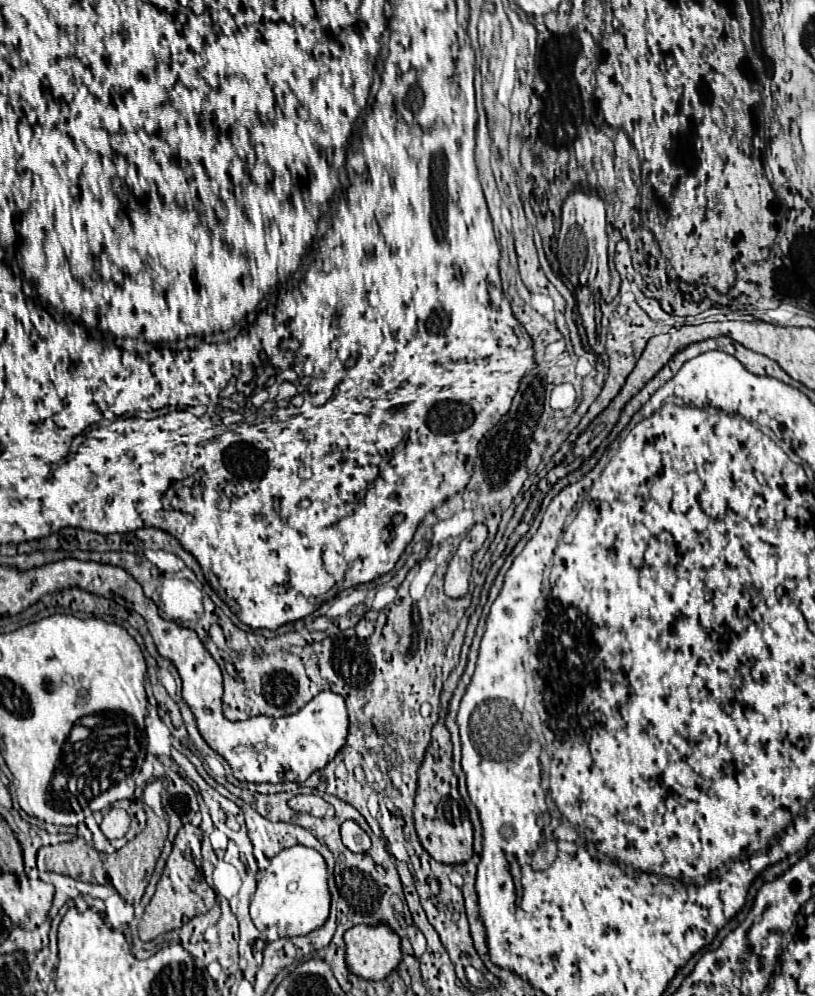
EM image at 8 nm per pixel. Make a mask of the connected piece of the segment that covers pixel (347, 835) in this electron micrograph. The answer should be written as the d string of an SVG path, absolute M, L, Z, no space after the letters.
M346 820L342 824L342 842L350 852L370 850L370 836L354 820Z

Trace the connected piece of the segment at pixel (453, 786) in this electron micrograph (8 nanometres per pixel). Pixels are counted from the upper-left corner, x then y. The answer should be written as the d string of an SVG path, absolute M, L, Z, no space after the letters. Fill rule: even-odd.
M470 618L468 630L462 644L462 654L458 666L450 672L448 680L442 686L442 698L440 698L440 718L432 728L432 742L424 752L424 760L418 768L418 790L414 798L414 824L418 832L418 840L422 848L438 862L444 864L462 864L472 858L472 822L464 810L464 802L458 794L458 780L452 772L452 746L450 746L450 732L444 726L444 718L448 712L448 702L452 696L452 690L456 688L458 678L464 672L466 666L466 654L474 636L476 618Z

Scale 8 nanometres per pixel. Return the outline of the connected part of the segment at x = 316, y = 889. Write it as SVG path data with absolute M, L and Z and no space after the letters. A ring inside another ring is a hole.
M292 846L282 850L270 860L270 868L264 872L264 876L257 882L256 892L250 902L250 916L259 931L264 931L268 926L276 926L278 936L304 936L314 930L318 930L330 912L331 895L328 887L328 874L332 874L326 868L324 858L314 850L306 846Z

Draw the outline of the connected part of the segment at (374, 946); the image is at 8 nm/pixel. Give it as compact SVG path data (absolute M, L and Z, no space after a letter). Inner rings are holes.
M358 924L358 926L348 928L344 934L344 956L346 956L348 970L352 974L356 974L364 980L384 980L386 976L390 976L396 970L396 966L402 960L400 938L386 924L378 924L378 926Z

